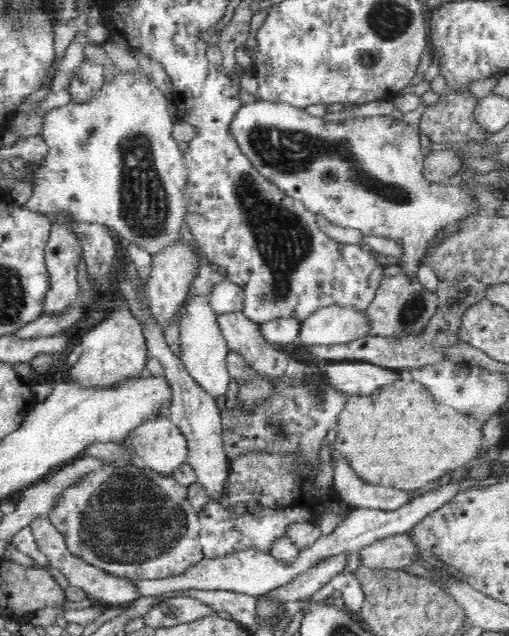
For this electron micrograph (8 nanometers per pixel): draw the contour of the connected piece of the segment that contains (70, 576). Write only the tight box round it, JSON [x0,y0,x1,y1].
[29,515,141,607]

